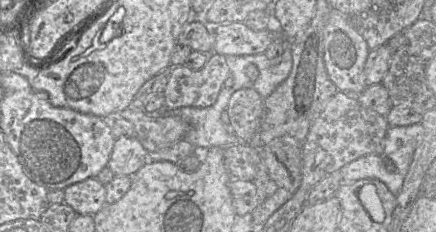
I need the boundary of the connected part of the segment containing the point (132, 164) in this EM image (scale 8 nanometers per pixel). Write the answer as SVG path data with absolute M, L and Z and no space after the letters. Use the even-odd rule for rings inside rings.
M136 137L115 140L107 164L114 176L133 176L149 161L149 153Z

